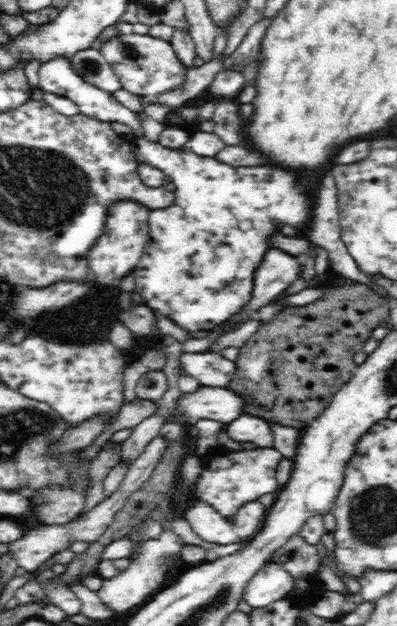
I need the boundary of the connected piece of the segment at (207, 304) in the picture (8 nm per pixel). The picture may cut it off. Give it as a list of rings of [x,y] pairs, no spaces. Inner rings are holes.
[[[58,57],[42,64],[38,71],[37,85],[44,92],[70,98],[76,103],[80,113],[89,118],[130,125],[132,137],[136,138],[137,163],[146,163],[160,169],[174,183],[174,203],[168,208],[155,209],[149,215],[151,242],[145,247],[144,255],[134,269],[134,290],[148,307],[165,315],[186,331],[212,331],[220,323],[228,322],[251,300],[255,271],[263,260],[263,255],[272,249],[270,239],[272,233],[278,231],[280,223],[298,229],[298,233],[302,235],[306,233],[304,227],[308,227],[308,221],[312,219],[312,201],[308,201],[308,193],[298,181],[296,173],[278,167],[230,167],[215,157],[202,157],[192,153],[187,145],[170,149],[148,140],[137,113],[120,104],[113,94],[84,81],[74,71],[72,61],[68,58]]]

